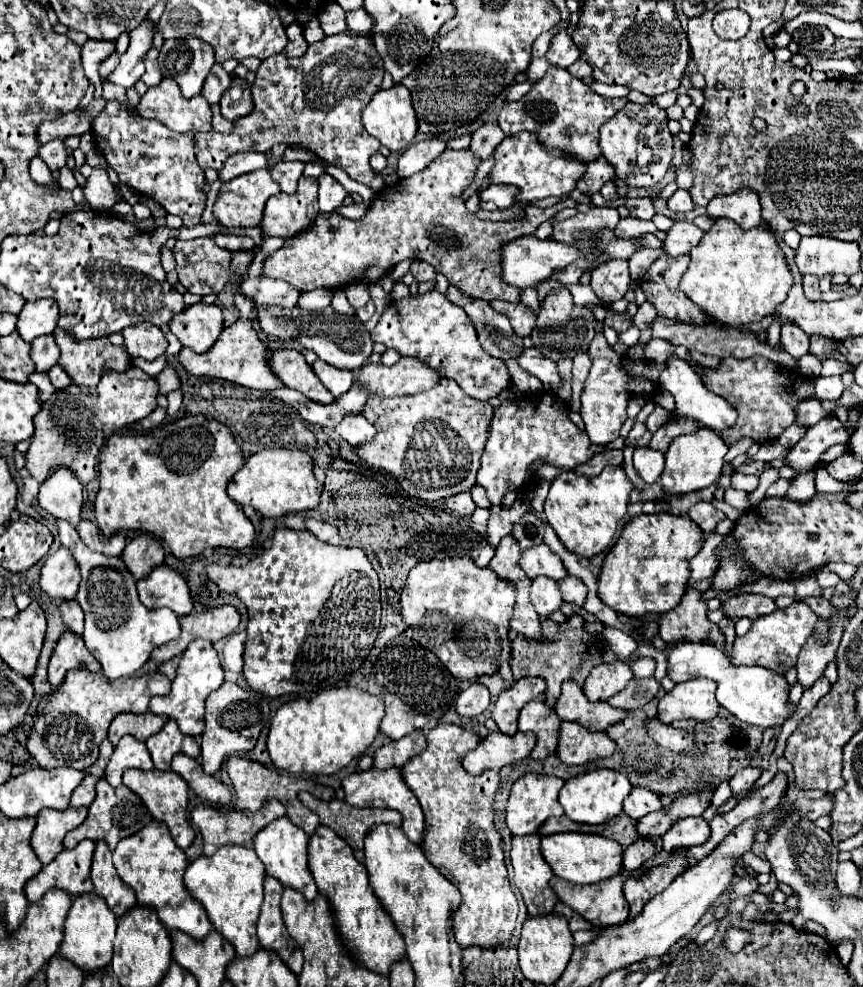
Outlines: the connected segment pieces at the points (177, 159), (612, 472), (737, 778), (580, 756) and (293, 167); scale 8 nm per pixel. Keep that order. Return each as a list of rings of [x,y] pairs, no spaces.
[[[116,99],[100,111],[92,125],[92,135],[98,153],[106,157],[122,183],[154,199],[168,213],[180,215],[184,227],[202,223],[202,213],[206,209],[206,179],[204,169],[198,165],[194,155],[194,135],[176,135],[162,123],[140,117]]]
[[[616,465],[604,467],[604,471],[596,477],[580,477],[572,471],[564,471],[550,483],[550,493],[544,503],[544,515],[558,533],[560,541],[568,547],[568,551],[582,557],[592,557],[602,553],[612,543],[618,521],[626,515],[630,491],[630,479],[626,477],[624,469]]]
[[[746,767],[746,769],[740,769],[728,783],[730,783],[730,789],[732,789],[732,797],[740,795],[740,793],[746,793],[752,789],[752,785],[758,781],[760,777],[760,769],[756,767]]]
[[[564,721],[560,727],[558,757],[566,765],[584,765],[596,759],[610,757],[614,741],[606,733],[592,733],[578,723]]]
[[[282,161],[274,167],[270,167],[272,179],[280,185],[284,193],[294,193],[298,189],[298,179],[304,173],[304,163],[302,161]]]

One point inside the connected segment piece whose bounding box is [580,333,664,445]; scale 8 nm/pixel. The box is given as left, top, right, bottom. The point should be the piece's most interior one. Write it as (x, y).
(612, 379)

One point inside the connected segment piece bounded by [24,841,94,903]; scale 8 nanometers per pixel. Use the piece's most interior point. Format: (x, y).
(70, 871)

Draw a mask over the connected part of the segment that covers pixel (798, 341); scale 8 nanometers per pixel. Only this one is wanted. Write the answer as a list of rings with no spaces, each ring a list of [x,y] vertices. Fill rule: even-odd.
[[[792,325],[782,327],[782,347],[786,353],[800,359],[808,353],[808,345],[810,345],[810,339],[800,331],[800,327],[792,327]]]

